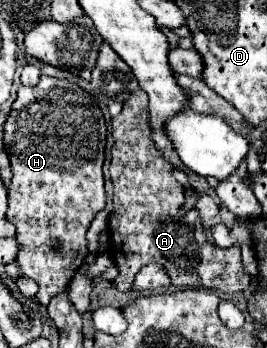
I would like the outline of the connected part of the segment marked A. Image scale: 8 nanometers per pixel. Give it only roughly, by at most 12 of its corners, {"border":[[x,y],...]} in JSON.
{"border":[[148,94],[112,118],[114,284],[162,264],[174,286],[248,288],[208,242],[152,140]]}

